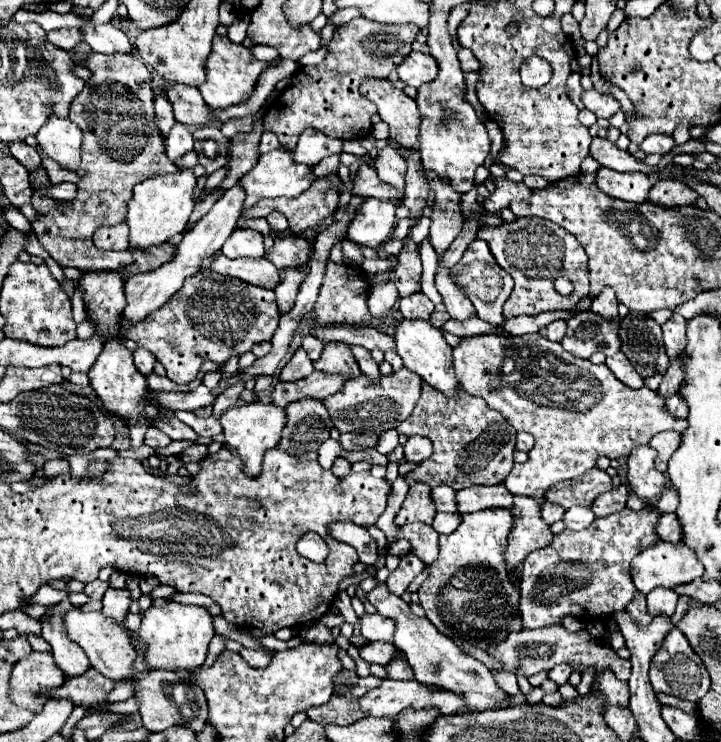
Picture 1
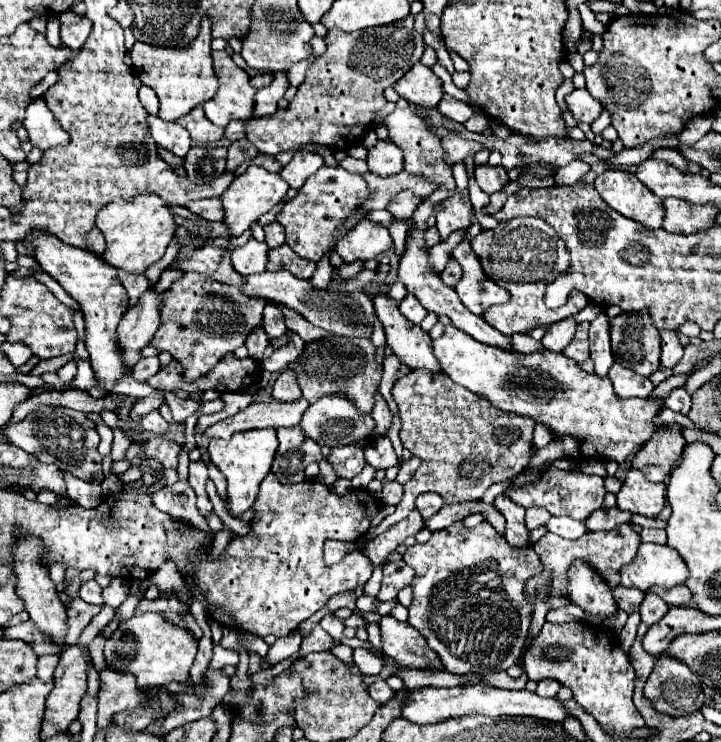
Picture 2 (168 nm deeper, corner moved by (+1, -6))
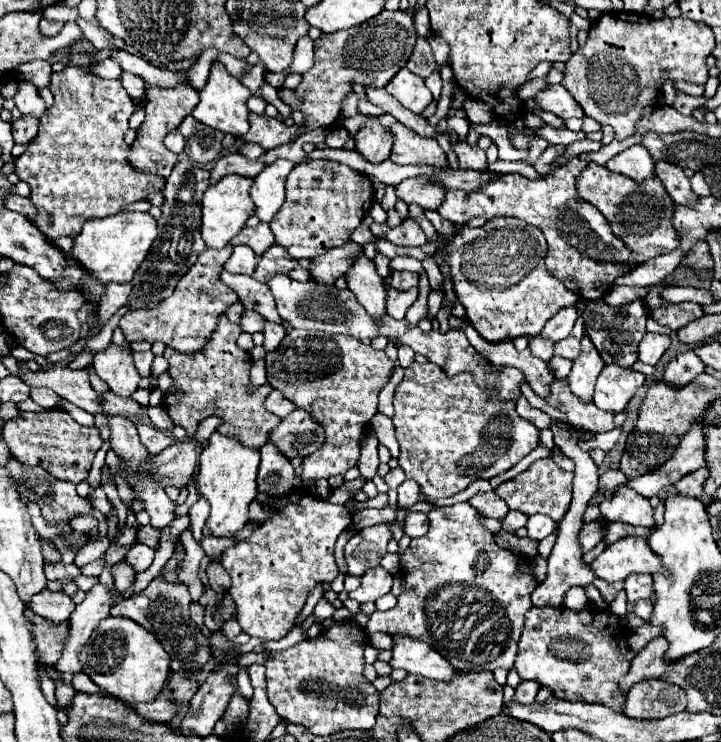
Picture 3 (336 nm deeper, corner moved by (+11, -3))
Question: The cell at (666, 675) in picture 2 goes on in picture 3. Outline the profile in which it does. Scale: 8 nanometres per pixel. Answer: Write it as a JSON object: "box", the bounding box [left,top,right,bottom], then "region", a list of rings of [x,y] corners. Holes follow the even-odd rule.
{"box":[623,679,685,719],"region":[[[653,679],[629,689],[623,713],[631,719],[663,719],[685,711],[685,705],[685,693],[677,685]]]}

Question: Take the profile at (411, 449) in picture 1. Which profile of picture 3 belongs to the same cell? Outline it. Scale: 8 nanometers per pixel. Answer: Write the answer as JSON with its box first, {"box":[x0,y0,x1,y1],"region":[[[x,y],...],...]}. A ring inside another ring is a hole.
{"box":[383,467,405,489],"region":[[[395,467],[395,469],[391,469],[383,479],[385,479],[385,483],[389,485],[389,489],[397,489],[397,487],[405,481],[405,473],[401,471],[401,467]]]}

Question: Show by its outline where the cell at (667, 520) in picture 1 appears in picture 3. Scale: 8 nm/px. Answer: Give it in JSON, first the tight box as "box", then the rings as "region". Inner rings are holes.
{"box":[603,519,649,545],"region":[[[605,519],[603,525],[605,525],[605,535],[603,535],[605,545],[611,545],[617,539],[627,537],[627,535],[637,535],[637,537],[647,537],[649,535],[649,531],[645,531],[645,527],[629,527],[627,523],[609,523]]]}

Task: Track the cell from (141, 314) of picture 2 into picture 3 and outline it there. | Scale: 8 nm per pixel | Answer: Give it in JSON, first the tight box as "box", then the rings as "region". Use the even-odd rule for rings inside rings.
{"box":[93,345,141,399],"region":[[[109,345],[107,349],[99,351],[93,361],[95,373],[109,385],[109,389],[123,397],[131,399],[131,395],[137,391],[141,377],[137,375],[137,369],[133,367],[133,351],[119,349],[117,345]]]}

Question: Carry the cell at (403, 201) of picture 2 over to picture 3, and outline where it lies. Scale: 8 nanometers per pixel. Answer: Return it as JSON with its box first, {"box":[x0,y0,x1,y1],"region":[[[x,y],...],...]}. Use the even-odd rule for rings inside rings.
{"box":[395,175,447,211],"region":[[[429,175],[405,179],[395,189],[397,189],[397,197],[403,199],[405,203],[417,203],[429,211],[435,211],[445,201],[445,193],[447,193],[447,189],[441,183],[431,181]]]}

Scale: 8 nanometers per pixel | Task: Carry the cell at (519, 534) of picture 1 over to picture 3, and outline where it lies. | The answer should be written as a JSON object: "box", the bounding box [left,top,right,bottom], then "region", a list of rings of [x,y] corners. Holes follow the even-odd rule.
{"box":[469,491,509,519],"region":[[[495,491],[477,493],[469,499],[469,503],[477,511],[481,511],[485,517],[493,517],[493,519],[503,519],[503,515],[509,511],[509,507],[499,499],[499,495]]]}

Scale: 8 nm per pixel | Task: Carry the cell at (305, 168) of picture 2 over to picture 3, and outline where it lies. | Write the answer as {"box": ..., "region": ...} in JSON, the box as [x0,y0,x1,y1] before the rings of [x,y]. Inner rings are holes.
{"box":[251,159,293,223],"region":[[[277,159],[253,179],[251,199],[255,203],[255,215],[259,217],[259,221],[269,223],[273,215],[281,209],[285,199],[285,179],[293,165],[293,161]]]}

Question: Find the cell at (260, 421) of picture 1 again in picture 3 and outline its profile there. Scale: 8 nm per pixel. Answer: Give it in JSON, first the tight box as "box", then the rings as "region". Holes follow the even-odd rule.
{"box":[197,433,257,537],"region":[[[213,433],[209,445],[201,451],[197,491],[211,505],[211,515],[205,521],[205,527],[211,531],[213,537],[233,537],[249,523],[249,503],[257,497],[257,463],[257,449],[241,447],[241,443],[221,433]]]}

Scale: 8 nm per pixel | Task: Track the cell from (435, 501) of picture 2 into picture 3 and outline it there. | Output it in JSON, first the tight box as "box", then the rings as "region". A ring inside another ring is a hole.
{"box":[397,479,419,507],"region":[[[405,479],[401,487],[397,487],[397,493],[399,493],[399,507],[411,507],[419,499],[419,485],[411,479]]]}

